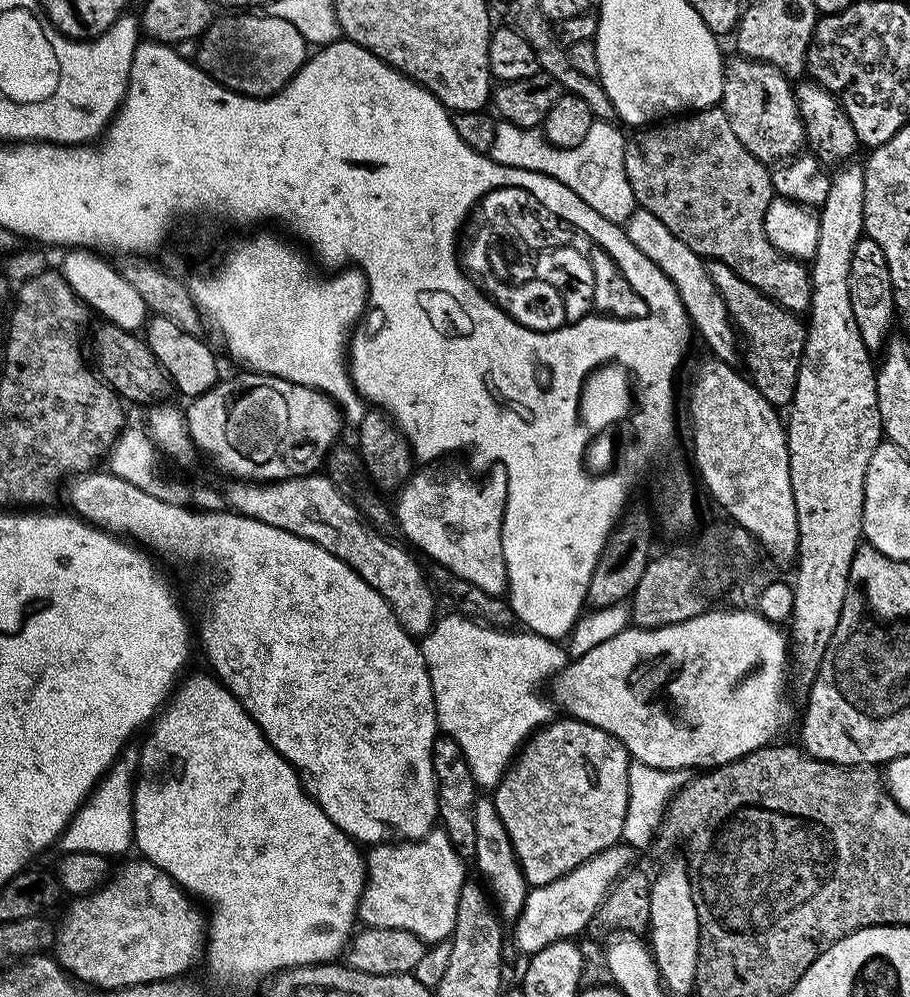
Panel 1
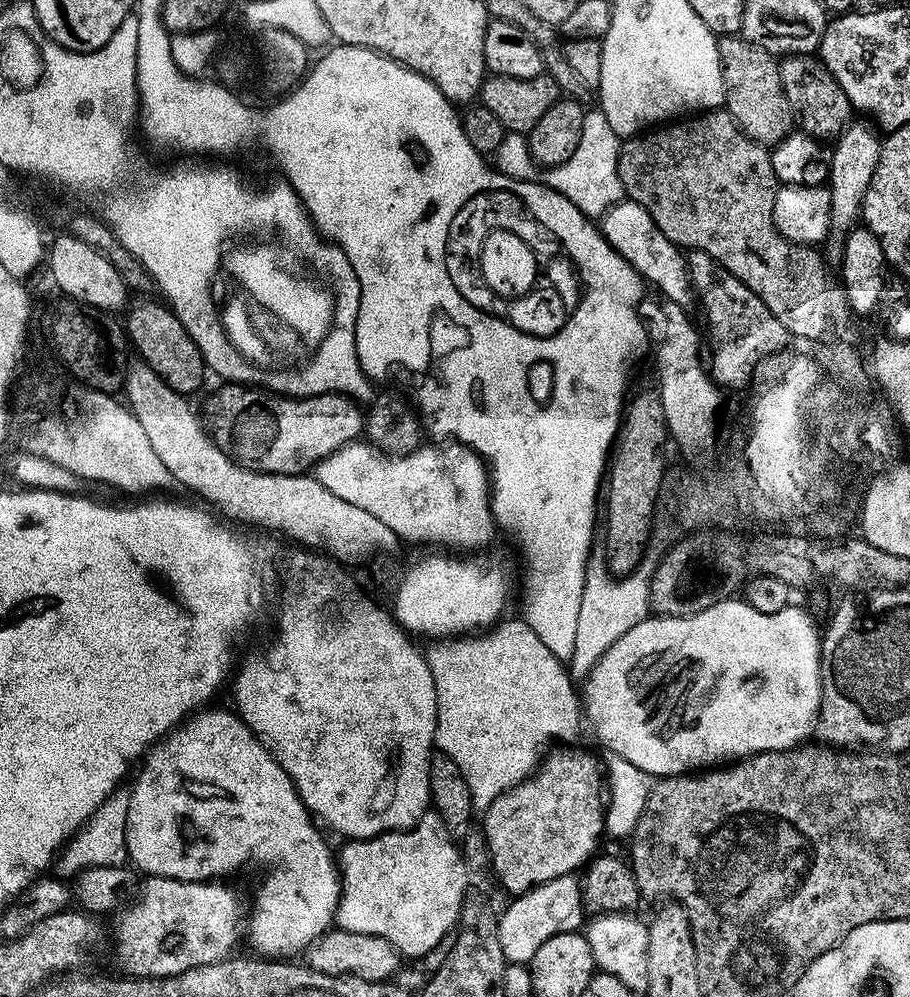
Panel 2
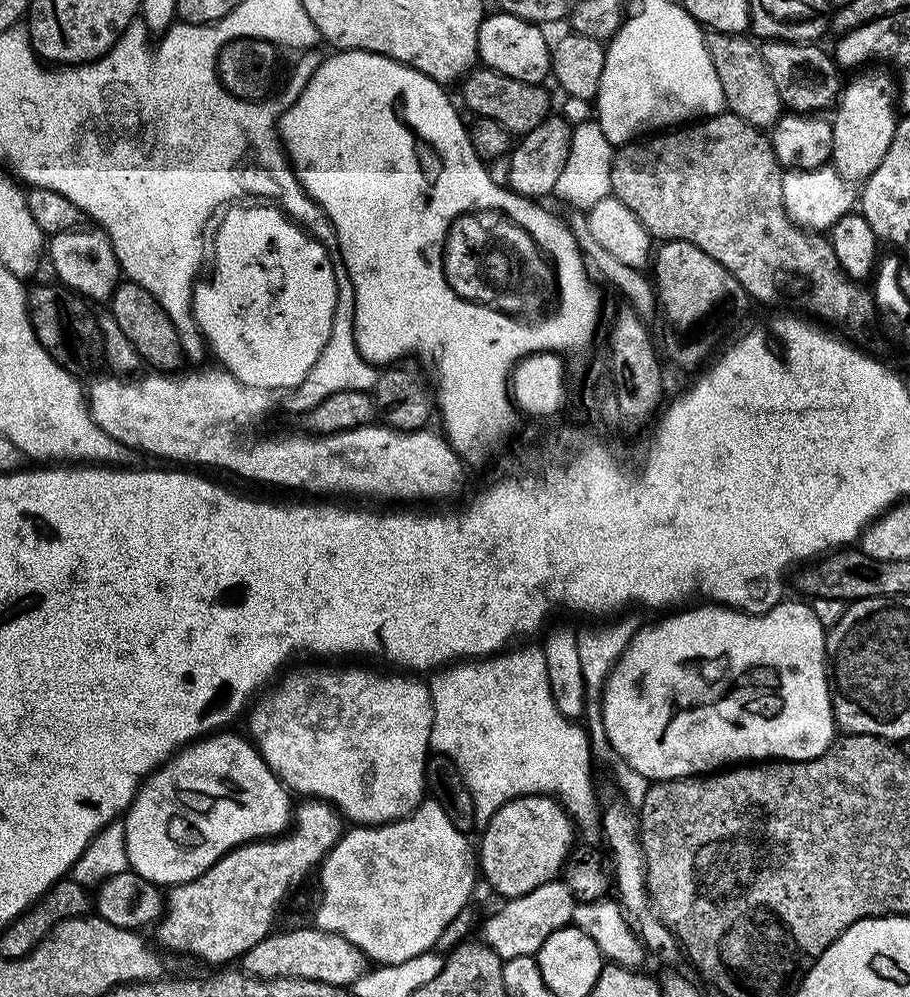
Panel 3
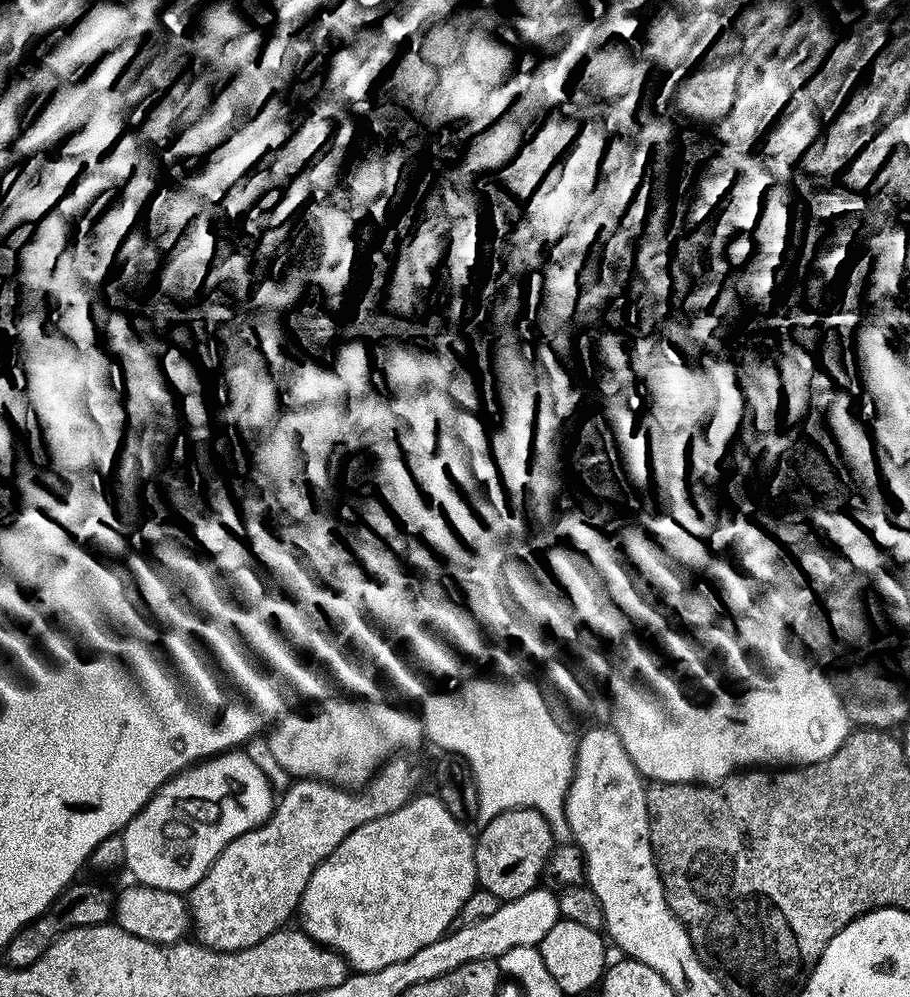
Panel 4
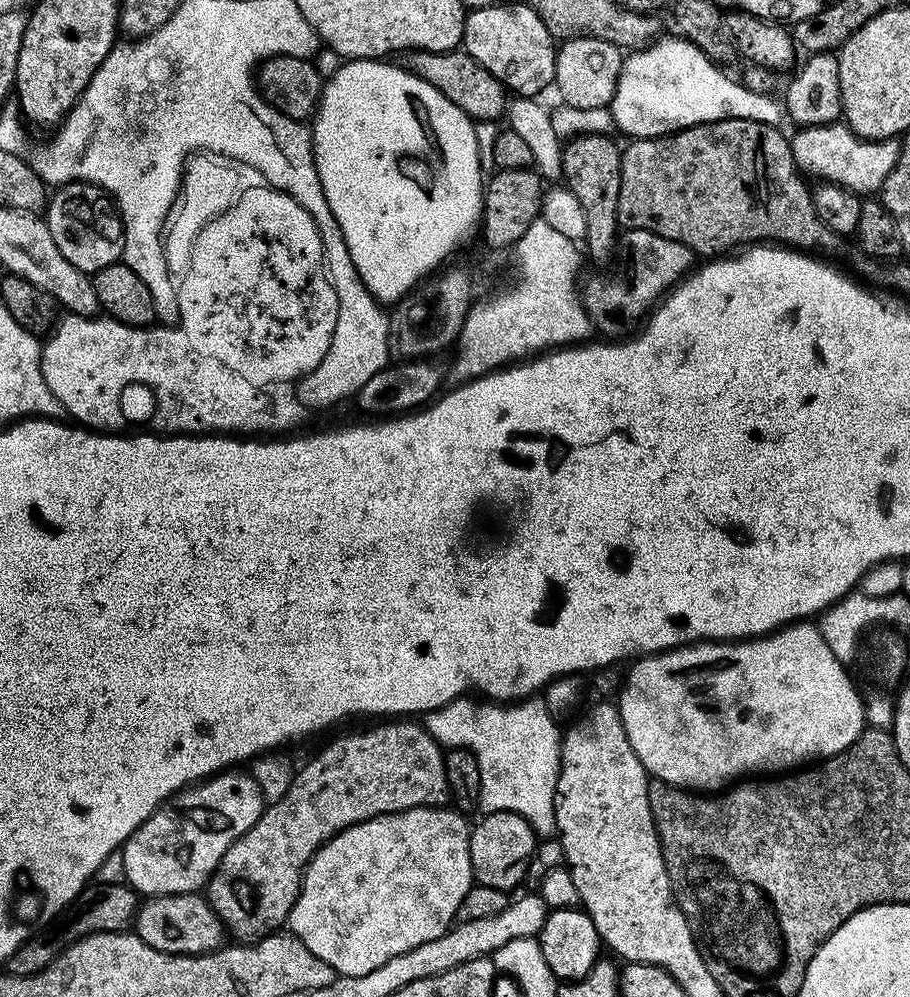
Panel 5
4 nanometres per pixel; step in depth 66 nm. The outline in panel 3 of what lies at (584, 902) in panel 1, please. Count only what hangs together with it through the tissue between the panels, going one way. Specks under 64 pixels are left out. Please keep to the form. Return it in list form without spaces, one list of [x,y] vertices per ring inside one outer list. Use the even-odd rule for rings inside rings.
[[[553,882],[538,886],[538,890],[530,890],[530,894],[522,894],[513,900],[505,899],[501,904],[504,905],[485,922],[482,940],[499,954],[501,960],[505,961],[519,956],[535,956],[537,950],[542,946],[542,942],[546,942],[546,938],[550,938],[550,934],[554,934],[554,930],[566,928],[572,924],[572,911],[576,909],[577,901],[567,884]]]

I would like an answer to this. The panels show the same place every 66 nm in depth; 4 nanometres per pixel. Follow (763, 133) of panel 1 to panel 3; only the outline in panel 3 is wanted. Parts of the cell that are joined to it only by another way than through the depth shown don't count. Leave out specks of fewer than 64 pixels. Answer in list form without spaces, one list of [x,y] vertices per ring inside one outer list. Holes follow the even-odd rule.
[[[709,31],[706,39],[710,62],[714,62],[718,82],[722,82],[722,94],[727,111],[750,122],[755,128],[771,129],[782,115],[782,105],[778,86],[774,86],[774,78],[770,78],[770,70],[766,70],[760,44],[751,35],[743,32],[722,34]]]

